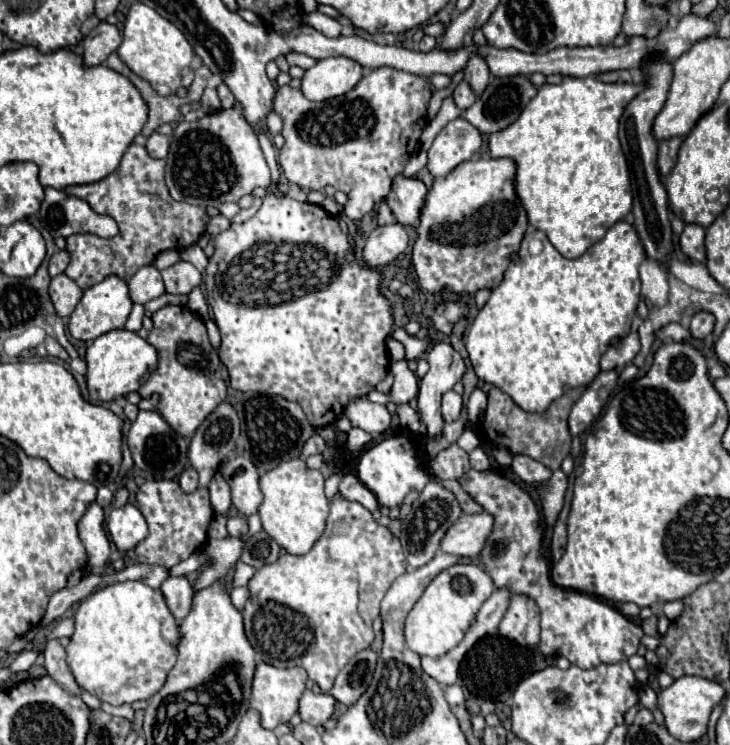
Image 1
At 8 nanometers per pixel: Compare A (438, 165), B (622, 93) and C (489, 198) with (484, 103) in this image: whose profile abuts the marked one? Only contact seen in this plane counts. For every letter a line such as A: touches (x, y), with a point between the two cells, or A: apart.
A: touches (473, 125)
B: touches (517, 116)
C: apart

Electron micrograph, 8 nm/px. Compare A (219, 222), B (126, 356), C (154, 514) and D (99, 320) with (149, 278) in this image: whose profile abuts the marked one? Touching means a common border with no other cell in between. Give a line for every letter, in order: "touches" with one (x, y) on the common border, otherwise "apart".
A: apart
B: apart
C: apart
D: touches (128, 292)

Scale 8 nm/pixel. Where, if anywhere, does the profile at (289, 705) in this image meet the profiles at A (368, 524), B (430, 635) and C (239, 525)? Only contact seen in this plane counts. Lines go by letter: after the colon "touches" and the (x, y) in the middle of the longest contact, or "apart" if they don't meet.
A: touches (286, 667)
B: apart
C: apart

